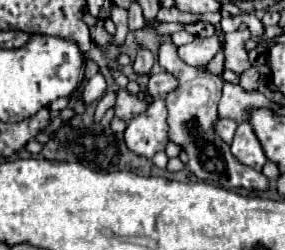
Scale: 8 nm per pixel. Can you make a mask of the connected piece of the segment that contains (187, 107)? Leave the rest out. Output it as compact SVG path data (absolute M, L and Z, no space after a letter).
M163 42L159 48L159 64L165 72L173 74L177 78L177 88L165 96L165 104L169 110L167 124L169 124L169 140L175 142L185 150L189 156L187 168L205 182L211 182L221 188L247 188L247 190L267 190L269 180L253 170L251 166L241 164L229 150L229 144L225 144L217 132L215 124L219 122L217 116L217 104L221 100L221 88L223 80L219 76L211 76L195 66L185 64L175 56L175 46L171 42Z

